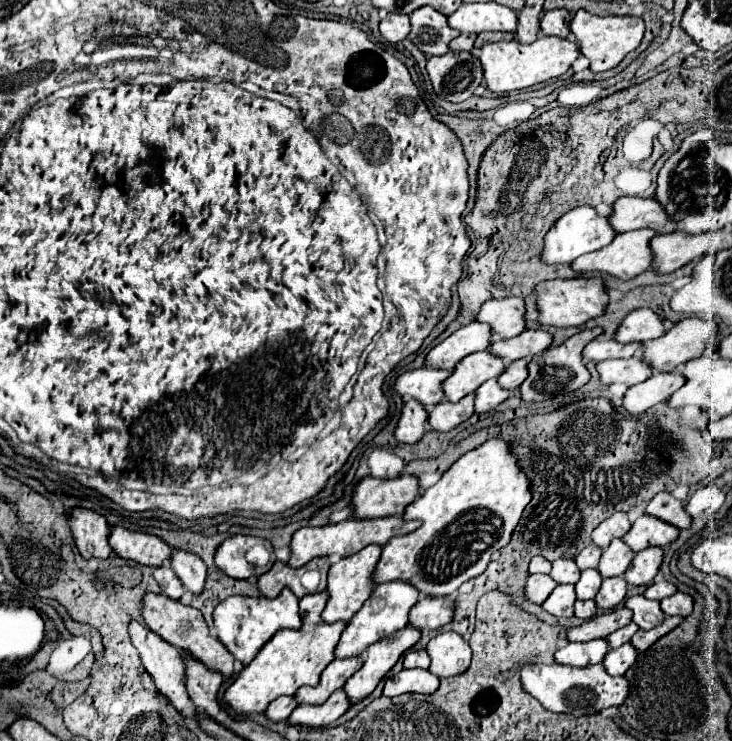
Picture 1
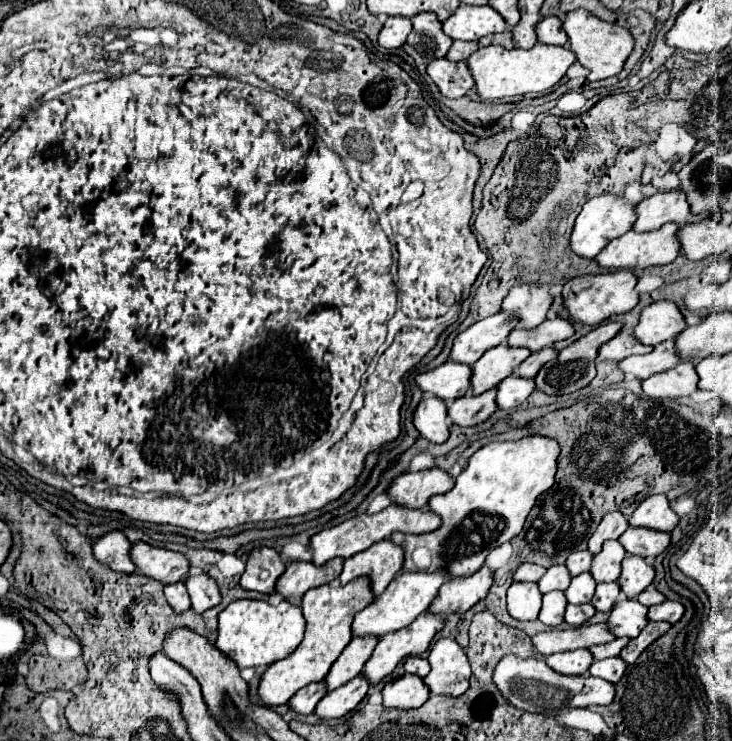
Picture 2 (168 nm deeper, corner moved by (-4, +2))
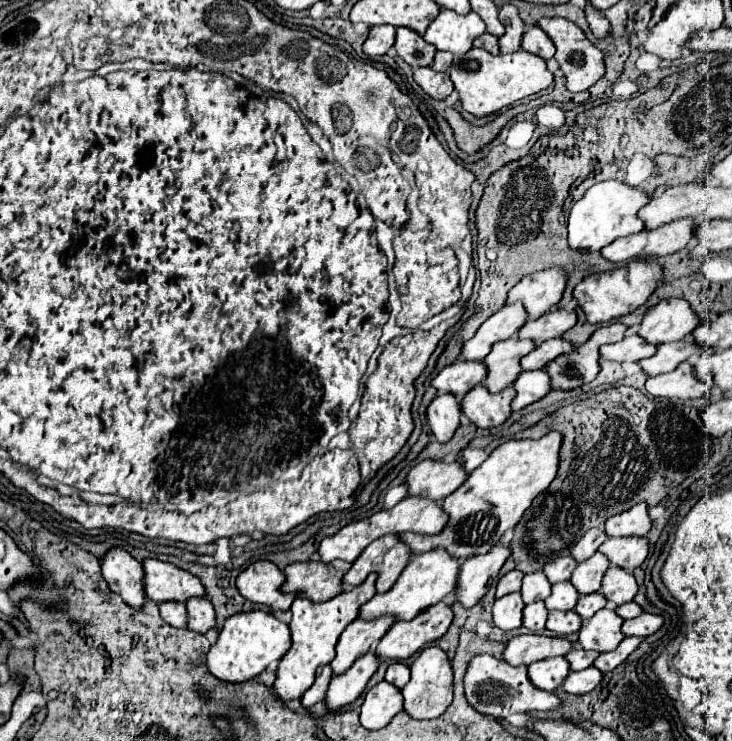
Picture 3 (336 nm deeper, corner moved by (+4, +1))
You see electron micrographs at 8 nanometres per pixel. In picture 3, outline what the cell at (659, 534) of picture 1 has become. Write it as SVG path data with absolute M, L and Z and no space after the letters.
M618 537L618 539L606 539L600 549L608 561L616 567L622 567L624 571L634 571L644 563L648 557L648 539L646 537Z

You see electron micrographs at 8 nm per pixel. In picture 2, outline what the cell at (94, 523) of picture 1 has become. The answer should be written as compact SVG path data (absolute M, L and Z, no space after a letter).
M112 530L98 538L92 538L94 558L116 572L134 572L136 566L130 560L130 540L120 532Z

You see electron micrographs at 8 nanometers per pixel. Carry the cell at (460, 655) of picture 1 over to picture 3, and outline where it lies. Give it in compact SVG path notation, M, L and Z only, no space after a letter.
M432 645L418 653L416 661L410 665L410 681L402 689L402 695L404 711L412 719L434 719L446 711L446 707L452 703L452 667L440 647Z

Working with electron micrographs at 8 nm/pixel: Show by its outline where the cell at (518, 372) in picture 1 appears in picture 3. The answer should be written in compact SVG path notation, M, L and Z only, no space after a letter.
M562 337L558 339L548 339L544 343L540 343L534 353L526 355L526 359L522 359L522 369L524 371L532 371L532 369L542 369L546 367L550 361L554 361L558 355L570 353L574 349L574 345Z

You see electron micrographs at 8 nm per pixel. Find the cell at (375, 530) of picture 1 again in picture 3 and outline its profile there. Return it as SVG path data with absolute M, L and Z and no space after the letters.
M406 497L402 499L396 507L392 509L382 509L378 513L374 513L368 519L356 521L346 525L344 529L340 529L336 535L326 537L320 543L318 553L322 555L322 563L332 563L334 559L342 559L348 563L354 563L358 559L358 555L378 537L388 535L388 533L406 533L406 531L414 531L414 533L440 533L448 523L448 515L442 509L440 501L432 501L426 497Z

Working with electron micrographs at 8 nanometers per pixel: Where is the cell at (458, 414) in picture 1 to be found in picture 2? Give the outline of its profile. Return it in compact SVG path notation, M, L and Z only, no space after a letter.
M492 388L480 396L466 394L458 400L454 400L448 406L448 418L456 426L474 426L474 424L486 420L494 410L496 410L496 406L494 406L494 388Z

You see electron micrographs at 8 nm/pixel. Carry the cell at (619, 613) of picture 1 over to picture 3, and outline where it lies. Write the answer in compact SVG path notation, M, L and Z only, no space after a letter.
M518 635L512 637L502 653L502 659L510 665L530 665L548 657L566 655L572 651L574 645L562 637L544 637L544 635Z

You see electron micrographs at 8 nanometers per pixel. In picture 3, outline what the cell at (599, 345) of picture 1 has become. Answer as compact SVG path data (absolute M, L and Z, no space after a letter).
M628 333L626 339L622 339L620 343L612 343L612 345L602 345L600 347L602 359L608 361L640 361L646 357L652 357L656 353L656 345L646 343L638 333Z

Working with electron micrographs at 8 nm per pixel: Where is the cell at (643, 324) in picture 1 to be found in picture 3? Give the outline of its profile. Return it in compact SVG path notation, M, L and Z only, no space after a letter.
M664 299L648 309L638 335L648 343L660 345L684 339L698 325L700 317L686 299Z

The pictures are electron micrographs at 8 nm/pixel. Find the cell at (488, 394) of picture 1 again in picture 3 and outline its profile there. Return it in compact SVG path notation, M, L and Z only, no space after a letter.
M536 369L536 371L522 371L522 375L514 381L514 389L518 391L514 399L514 411L520 411L526 405L546 397L552 391L552 385L548 373L544 369Z

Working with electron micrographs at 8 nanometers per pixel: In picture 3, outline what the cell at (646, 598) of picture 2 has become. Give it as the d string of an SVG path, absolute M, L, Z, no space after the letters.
M630 601L630 603L626 603L626 605L620 605L620 607L616 607L614 611L616 611L622 619L632 619L632 617L638 617L638 615L642 613L640 605L636 605L634 601Z

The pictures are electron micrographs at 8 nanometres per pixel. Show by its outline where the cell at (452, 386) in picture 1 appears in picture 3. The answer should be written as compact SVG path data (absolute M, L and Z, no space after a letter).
M516 335L506 341L498 341L492 347L490 355L486 355L484 359L488 367L488 377L484 379L484 387L494 393L510 387L522 373L520 359L530 351L534 351L534 347L536 347L534 341L520 339Z

